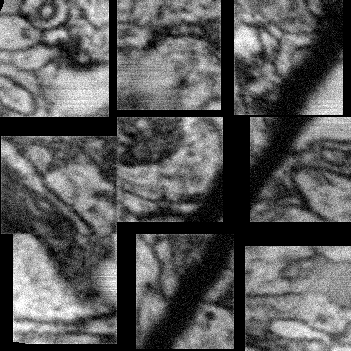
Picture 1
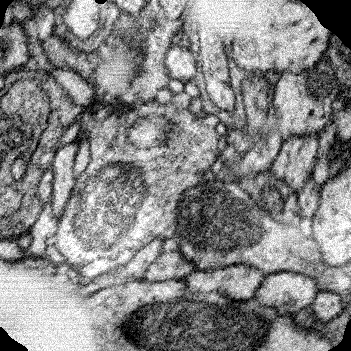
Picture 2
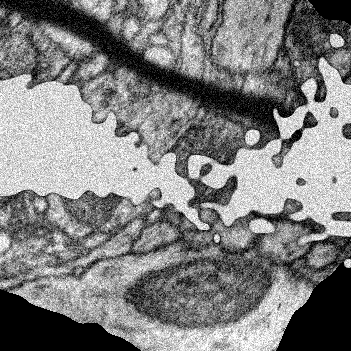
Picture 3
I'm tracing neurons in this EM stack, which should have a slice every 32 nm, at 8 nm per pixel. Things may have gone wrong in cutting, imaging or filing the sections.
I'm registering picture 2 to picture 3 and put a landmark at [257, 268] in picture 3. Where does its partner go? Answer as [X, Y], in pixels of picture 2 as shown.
[261, 315]

